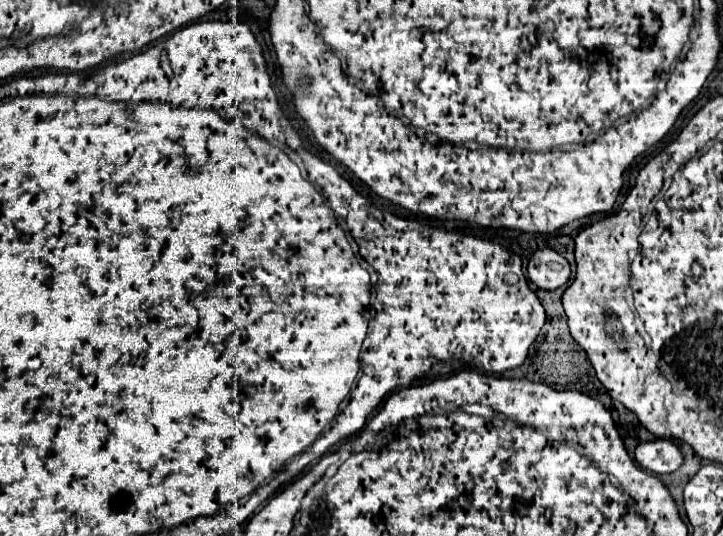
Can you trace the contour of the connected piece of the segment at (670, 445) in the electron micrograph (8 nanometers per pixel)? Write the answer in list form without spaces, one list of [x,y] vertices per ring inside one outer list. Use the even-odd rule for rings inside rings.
[[[656,439],[648,443],[640,443],[634,451],[634,459],[638,465],[646,471],[652,471],[656,475],[672,473],[682,463],[682,453],[674,441],[668,439]]]

